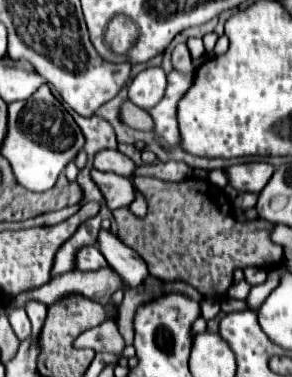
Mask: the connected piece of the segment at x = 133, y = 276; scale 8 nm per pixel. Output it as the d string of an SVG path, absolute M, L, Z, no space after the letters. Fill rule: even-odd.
M101 230L99 250L123 282L123 288L117 290L111 297L113 304L121 304L125 288L137 288L147 280L149 276L147 264L139 258L139 254L135 254L135 250L123 246L123 242L107 230Z

